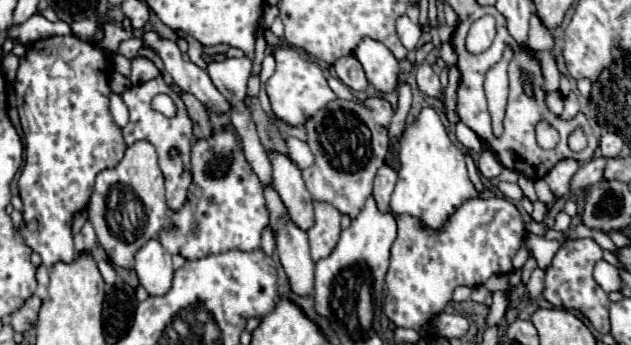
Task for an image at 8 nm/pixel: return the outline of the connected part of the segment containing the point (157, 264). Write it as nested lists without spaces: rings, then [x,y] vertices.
[[[153,238],[137,250],[135,272],[139,276],[139,282],[151,296],[161,296],[171,288],[173,280],[171,254],[167,254],[159,240]]]

